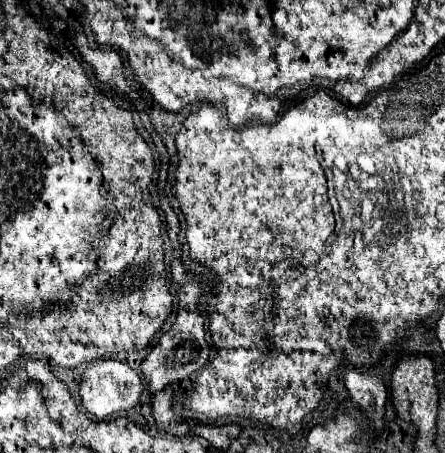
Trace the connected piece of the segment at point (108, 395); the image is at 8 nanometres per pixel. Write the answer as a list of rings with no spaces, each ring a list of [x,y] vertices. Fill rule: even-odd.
[[[96,361],[96,363],[92,363],[84,373],[84,381],[80,383],[82,406],[86,407],[99,420],[116,413],[116,411],[134,409],[140,403],[142,391],[144,391],[144,385],[142,385],[138,371],[134,371],[132,367],[128,367],[126,363],[120,363],[120,361]]]

